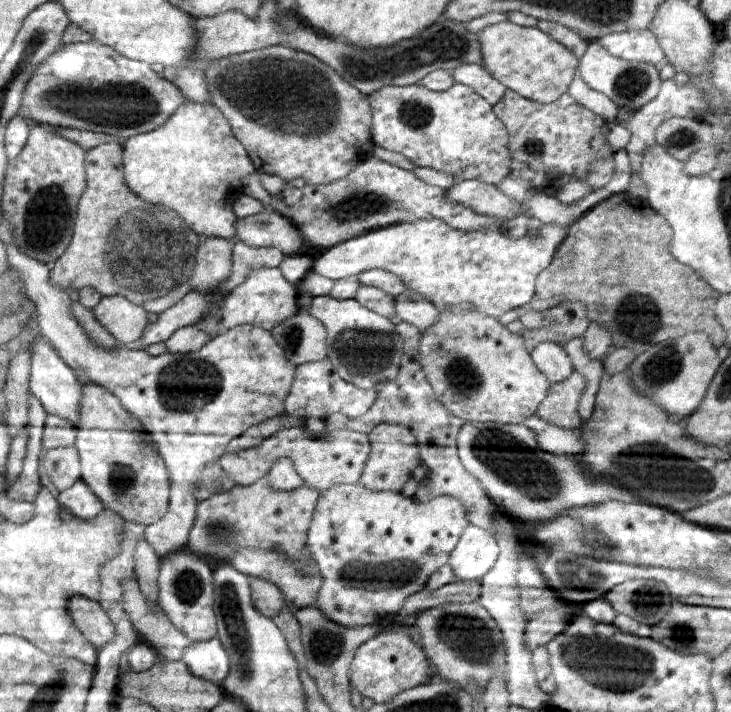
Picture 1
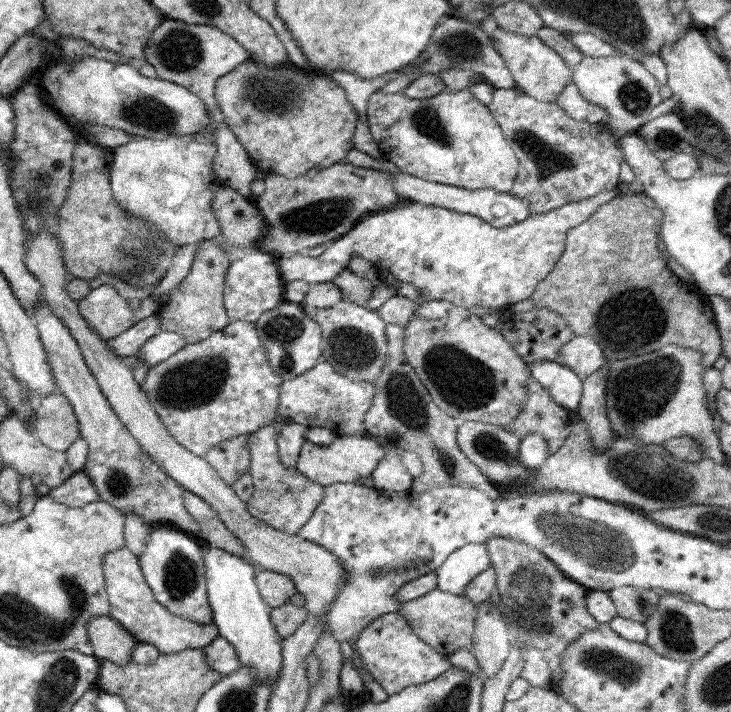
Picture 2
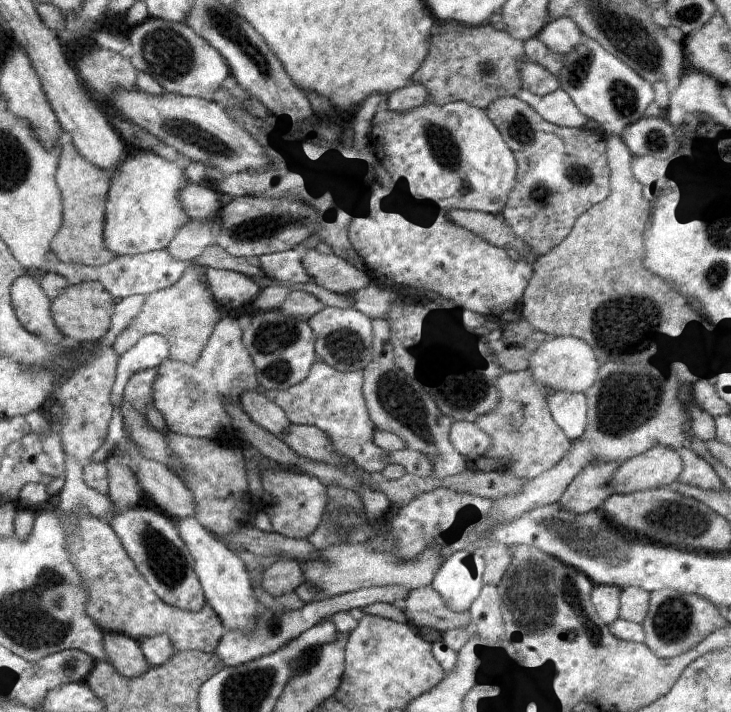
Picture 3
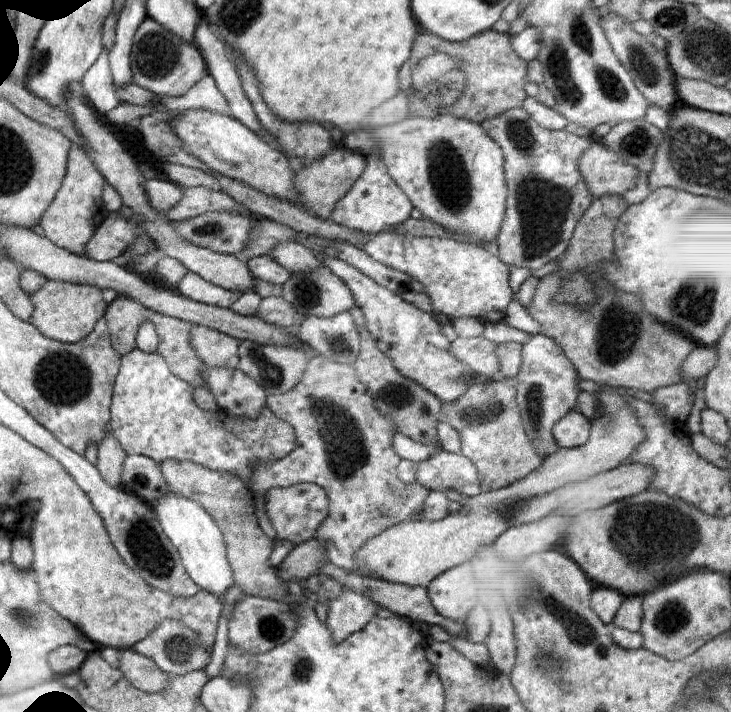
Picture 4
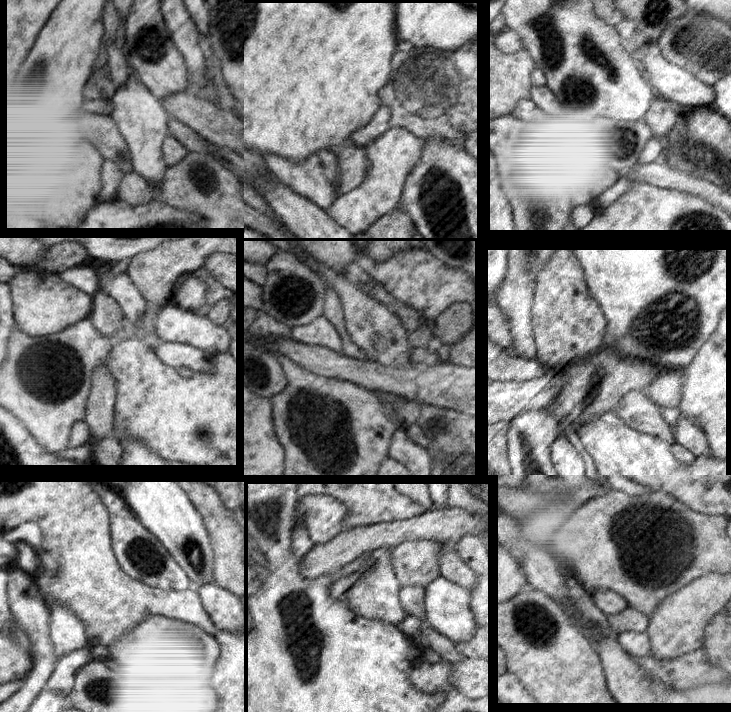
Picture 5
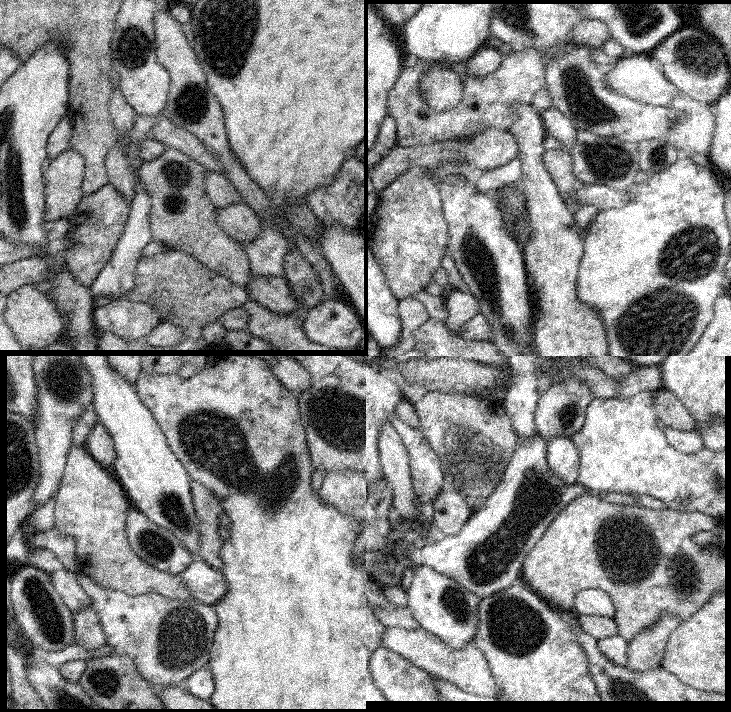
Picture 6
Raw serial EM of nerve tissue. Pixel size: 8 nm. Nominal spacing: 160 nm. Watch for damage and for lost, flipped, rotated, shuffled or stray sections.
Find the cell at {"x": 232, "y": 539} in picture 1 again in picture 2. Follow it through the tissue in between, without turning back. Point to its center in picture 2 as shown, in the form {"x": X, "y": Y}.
{"x": 284, "y": 499}

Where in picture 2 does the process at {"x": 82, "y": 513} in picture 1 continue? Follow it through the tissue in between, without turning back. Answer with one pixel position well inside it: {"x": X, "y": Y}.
{"x": 78, "y": 492}

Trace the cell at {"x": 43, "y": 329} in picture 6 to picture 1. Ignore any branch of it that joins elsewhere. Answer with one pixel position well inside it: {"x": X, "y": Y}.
{"x": 126, "y": 321}

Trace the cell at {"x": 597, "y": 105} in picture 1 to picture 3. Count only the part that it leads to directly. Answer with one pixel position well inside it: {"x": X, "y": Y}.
{"x": 558, "y": 109}

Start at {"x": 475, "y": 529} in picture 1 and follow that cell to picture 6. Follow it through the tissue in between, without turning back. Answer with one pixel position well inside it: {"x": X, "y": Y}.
{"x": 442, "y": 608}

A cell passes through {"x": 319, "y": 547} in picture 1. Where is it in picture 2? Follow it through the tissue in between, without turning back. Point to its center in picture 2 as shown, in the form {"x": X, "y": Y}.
{"x": 384, "y": 540}

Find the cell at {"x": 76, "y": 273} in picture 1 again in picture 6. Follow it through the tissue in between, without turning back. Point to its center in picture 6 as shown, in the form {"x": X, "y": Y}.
{"x": 65, "y": 177}

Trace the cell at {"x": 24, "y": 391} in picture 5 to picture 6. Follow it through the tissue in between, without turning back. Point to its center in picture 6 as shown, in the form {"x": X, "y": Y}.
{"x": 66, "y": 388}

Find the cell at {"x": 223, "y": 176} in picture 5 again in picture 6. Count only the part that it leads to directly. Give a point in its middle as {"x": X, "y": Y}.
{"x": 182, "y": 218}

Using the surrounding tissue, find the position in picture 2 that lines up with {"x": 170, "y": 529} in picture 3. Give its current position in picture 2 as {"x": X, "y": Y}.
{"x": 170, "y": 529}

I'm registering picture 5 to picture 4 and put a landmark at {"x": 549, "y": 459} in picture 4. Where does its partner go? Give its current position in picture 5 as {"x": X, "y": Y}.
{"x": 544, "y": 471}

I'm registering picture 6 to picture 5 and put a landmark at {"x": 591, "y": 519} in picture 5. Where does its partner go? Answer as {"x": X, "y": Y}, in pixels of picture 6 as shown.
{"x": 574, "y": 518}

